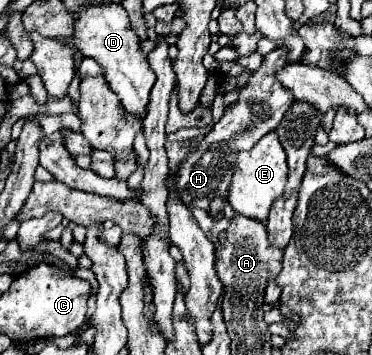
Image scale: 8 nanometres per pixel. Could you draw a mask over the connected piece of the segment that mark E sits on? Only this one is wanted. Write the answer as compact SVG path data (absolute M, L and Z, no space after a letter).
M275 133L263 135L249 151L237 153L237 159L233 163L233 177L227 193L229 205L235 209L235 213L265 221L273 199L281 197L281 191L285 187L285 173L287 173L287 163L285 163L285 151L281 147L281 141L277 139Z

